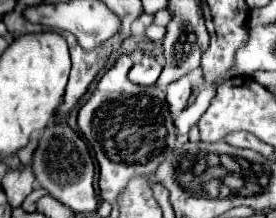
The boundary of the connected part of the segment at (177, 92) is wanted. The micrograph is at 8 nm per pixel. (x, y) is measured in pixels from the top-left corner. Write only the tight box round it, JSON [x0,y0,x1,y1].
[166,76,192,112]

